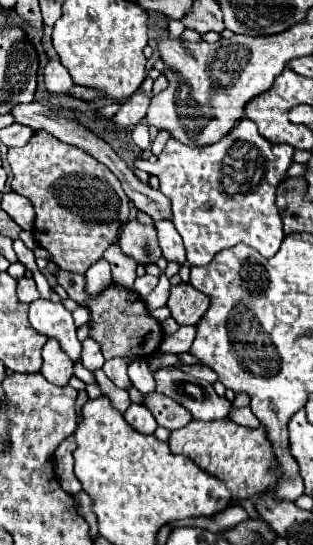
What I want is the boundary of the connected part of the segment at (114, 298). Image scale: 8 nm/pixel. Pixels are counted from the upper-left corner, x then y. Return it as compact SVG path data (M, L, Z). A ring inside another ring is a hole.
M57 269L55 277L57 283L67 291L69 299L89 311L89 337L101 345L105 359L121 357L127 361L127 365L131 365L135 359L149 357L159 349L163 339L161 323L149 315L143 299L135 291L129 291L121 285L109 285L99 295L89 295L85 289L85 275Z

